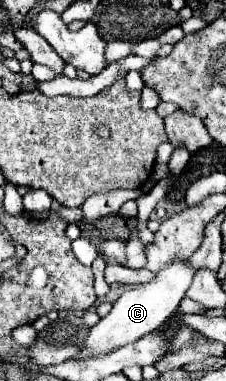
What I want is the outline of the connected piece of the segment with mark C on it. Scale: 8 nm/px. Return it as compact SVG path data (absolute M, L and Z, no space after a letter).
M174 261L170 265L166 265L154 281L146 283L146 285L138 285L138 287L130 287L128 293L122 293L114 303L112 309L106 317L102 317L88 333L88 337L84 339L82 349L78 351L78 355L74 357L76 361L86 361L90 357L102 357L102 355L110 355L112 351L130 345L134 341L138 341L140 337L160 329L170 317L172 313L178 309L188 285L192 283L194 277L194 269L190 269L190 265L186 261Z

